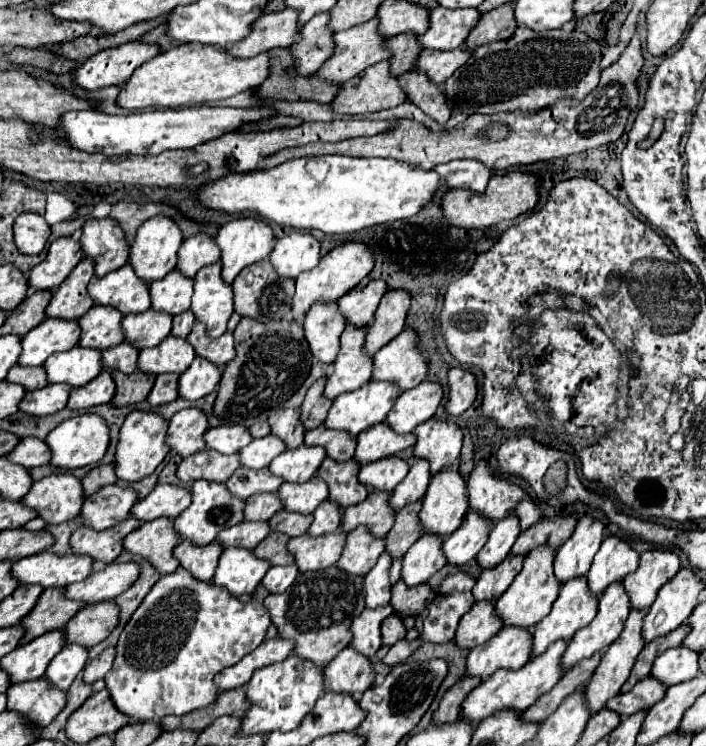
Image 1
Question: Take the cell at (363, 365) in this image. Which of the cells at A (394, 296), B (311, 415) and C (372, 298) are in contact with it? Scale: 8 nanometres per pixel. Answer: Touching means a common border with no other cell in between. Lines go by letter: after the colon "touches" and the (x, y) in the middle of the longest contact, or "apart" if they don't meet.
A: touches (362, 346)
B: touches (323, 389)
C: touches (355, 327)

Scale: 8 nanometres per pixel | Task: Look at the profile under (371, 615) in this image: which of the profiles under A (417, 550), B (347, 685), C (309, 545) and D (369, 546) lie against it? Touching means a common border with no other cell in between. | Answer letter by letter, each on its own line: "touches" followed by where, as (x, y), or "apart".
A: apart
B: touches (359, 653)
C: apart
D: apart

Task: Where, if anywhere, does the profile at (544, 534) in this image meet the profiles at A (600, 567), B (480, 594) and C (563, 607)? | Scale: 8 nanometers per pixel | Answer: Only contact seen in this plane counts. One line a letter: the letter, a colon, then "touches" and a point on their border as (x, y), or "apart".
A: apart
B: touches (516, 555)
C: apart

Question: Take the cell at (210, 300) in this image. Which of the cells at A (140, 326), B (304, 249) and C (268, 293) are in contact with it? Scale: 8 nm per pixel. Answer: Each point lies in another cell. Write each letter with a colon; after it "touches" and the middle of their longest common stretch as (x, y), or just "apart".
A: apart
B: apart
C: touches (232, 297)

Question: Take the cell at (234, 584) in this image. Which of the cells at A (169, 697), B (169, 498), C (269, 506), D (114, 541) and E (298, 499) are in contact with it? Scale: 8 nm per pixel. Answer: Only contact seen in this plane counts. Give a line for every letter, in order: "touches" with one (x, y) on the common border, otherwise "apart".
A: touches (225, 588)
B: apart
C: apart
D: apart
E: apart

